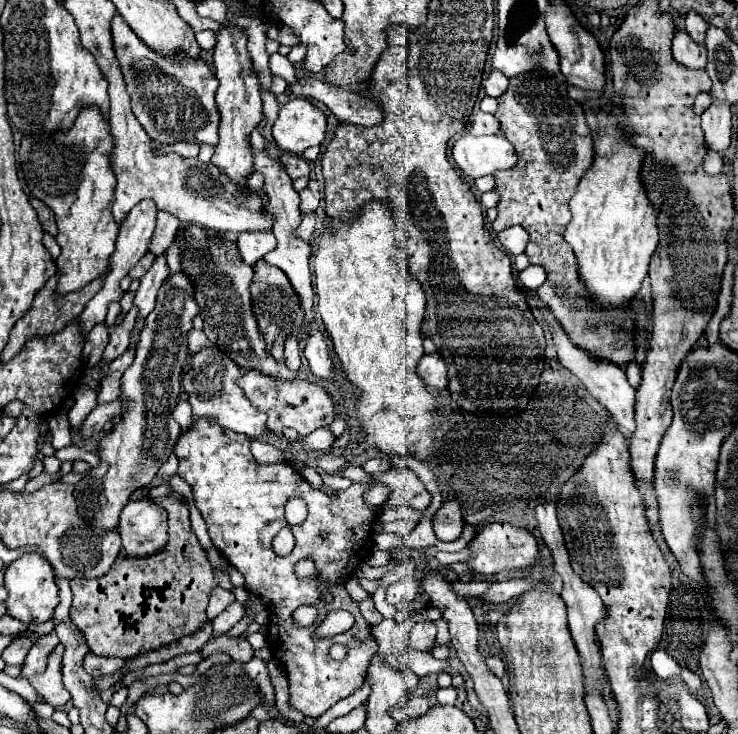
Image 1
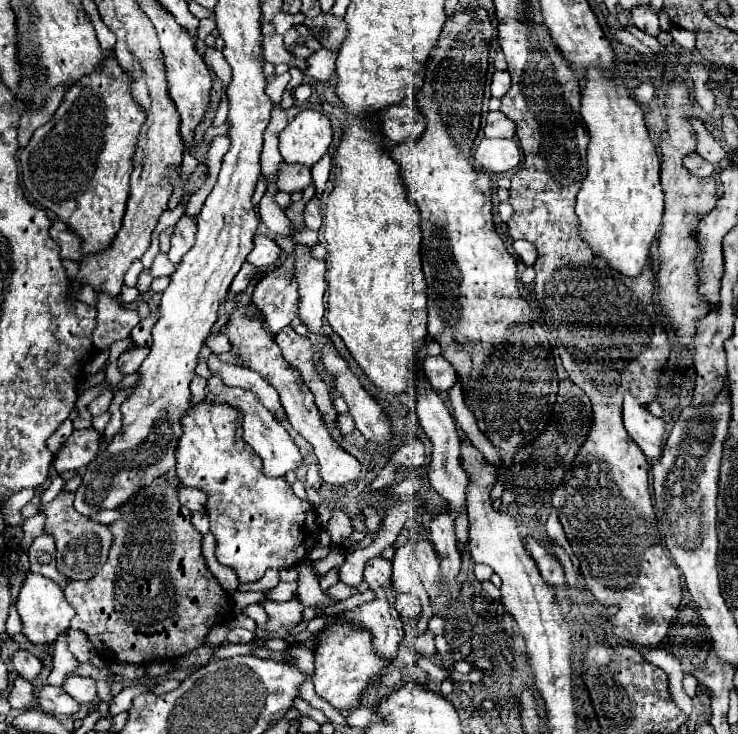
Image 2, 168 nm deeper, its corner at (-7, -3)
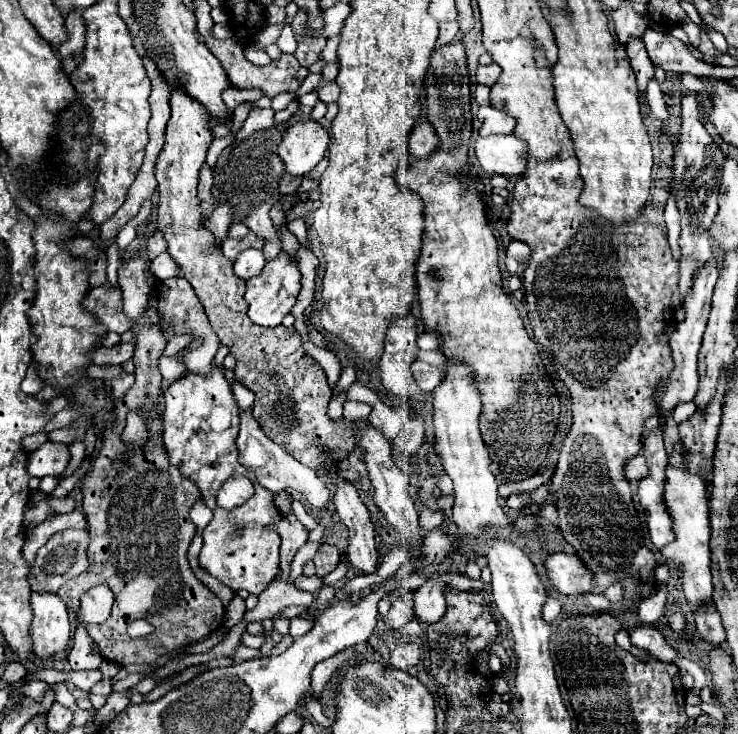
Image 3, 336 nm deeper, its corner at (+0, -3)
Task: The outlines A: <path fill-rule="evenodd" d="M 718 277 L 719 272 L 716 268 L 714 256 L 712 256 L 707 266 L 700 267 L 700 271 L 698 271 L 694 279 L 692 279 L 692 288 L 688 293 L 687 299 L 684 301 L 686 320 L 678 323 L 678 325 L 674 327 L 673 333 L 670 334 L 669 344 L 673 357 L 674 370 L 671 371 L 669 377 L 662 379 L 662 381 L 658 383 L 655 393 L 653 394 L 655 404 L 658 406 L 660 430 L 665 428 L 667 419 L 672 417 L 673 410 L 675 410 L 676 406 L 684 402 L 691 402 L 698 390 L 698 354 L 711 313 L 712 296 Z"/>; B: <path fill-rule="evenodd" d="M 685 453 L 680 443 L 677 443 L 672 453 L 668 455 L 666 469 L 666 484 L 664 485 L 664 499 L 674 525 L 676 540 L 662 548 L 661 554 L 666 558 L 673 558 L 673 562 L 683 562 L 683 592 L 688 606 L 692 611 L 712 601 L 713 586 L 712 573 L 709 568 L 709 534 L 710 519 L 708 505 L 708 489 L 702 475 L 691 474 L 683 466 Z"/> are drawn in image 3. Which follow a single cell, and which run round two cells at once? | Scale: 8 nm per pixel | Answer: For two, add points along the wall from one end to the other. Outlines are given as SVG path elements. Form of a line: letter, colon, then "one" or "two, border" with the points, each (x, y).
A: one
B: one

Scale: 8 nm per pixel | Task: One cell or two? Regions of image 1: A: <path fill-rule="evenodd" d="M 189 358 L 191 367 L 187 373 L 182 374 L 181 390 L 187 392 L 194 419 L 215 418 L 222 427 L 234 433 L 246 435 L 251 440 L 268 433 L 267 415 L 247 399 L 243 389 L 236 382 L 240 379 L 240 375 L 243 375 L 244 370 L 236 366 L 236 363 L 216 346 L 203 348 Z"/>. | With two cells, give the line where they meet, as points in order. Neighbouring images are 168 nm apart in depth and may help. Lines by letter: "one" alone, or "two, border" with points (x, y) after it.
A: one

